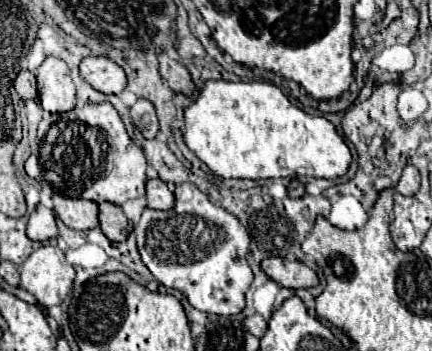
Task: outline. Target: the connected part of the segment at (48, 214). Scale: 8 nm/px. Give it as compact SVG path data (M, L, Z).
M41 204L35 208L35 212L29 216L27 236L31 240L39 240L39 242L47 242L47 240L53 240L57 236L55 214L51 208L45 208Z

